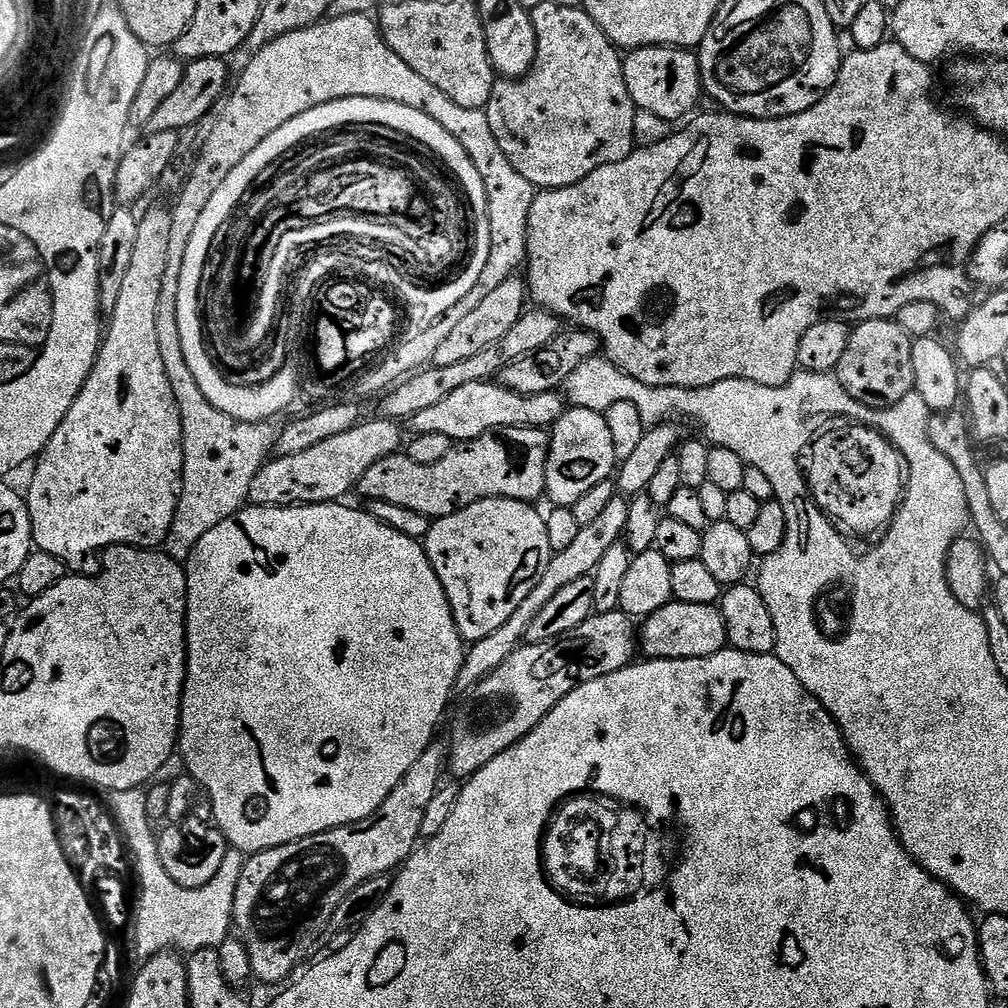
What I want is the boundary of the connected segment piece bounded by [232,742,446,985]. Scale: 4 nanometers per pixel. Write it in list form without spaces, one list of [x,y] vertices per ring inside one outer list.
[[[434,742],[426,754],[422,754],[422,758],[418,758],[418,762],[406,770],[406,778],[394,786],[390,798],[386,798],[386,802],[382,802],[382,806],[370,818],[326,830],[286,846],[254,852],[245,859],[242,878],[238,878],[238,890],[234,894],[232,918],[238,938],[248,947],[252,975],[257,981],[260,979],[264,984],[283,985],[305,963],[303,960],[308,956],[308,948],[304,944],[296,944],[296,936],[292,933],[299,920],[304,924],[313,924],[316,928],[327,929],[334,918],[334,910],[342,906],[342,898],[346,898],[346,894],[370,878],[395,873],[416,851],[426,806],[430,806],[430,798],[434,798],[434,794],[442,787],[440,775],[443,772],[446,772],[446,748],[440,742]]]

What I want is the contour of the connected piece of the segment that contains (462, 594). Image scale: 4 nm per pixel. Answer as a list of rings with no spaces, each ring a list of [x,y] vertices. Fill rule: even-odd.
[[[486,498],[449,516],[433,519],[422,543],[438,582],[446,590],[460,639],[465,642],[486,638],[486,634],[494,634],[498,626],[503,626],[506,618],[526,602],[530,590],[538,586],[554,555],[542,512],[531,503],[510,498]]]

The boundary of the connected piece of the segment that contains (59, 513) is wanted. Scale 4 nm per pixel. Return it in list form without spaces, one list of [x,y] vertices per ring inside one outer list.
[[[166,207],[152,208],[145,216],[139,217],[138,242],[134,242],[134,254],[130,261],[130,270],[126,270],[126,279],[122,281],[122,291],[118,294],[118,306],[110,314],[106,324],[106,335],[103,337],[100,353],[96,356],[96,365],[92,367],[92,373],[86,378],[78,398],[74,398],[74,406],[62,418],[58,430],[50,438],[50,442],[40,453],[35,461],[36,469],[32,472],[32,481],[28,484],[26,499],[28,513],[32,519],[32,538],[35,547],[46,554],[54,554],[64,563],[65,569],[76,574],[86,576],[97,575],[98,556],[113,544],[130,544],[134,548],[159,549],[164,539],[170,534],[170,526],[174,522],[174,514],[178,510],[178,502],[182,494],[182,482],[184,481],[184,431],[182,430],[182,418],[180,407],[174,398],[174,390],[170,386],[170,378],[166,378],[166,365],[162,362],[162,353],[158,351],[158,326],[154,321],[158,319],[158,298],[162,295],[162,278],[166,273],[166,250],[170,243],[171,211]]]

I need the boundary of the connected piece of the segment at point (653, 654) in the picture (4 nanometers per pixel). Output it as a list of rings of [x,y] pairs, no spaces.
[[[673,600],[650,614],[639,625],[638,648],[645,657],[654,660],[689,660],[706,658],[724,651],[729,647],[726,622],[716,604],[694,606],[690,602]]]

